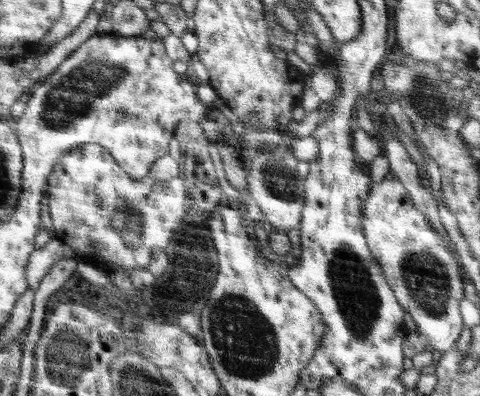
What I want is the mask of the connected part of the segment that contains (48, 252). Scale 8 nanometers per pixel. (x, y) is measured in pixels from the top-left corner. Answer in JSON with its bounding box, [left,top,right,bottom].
[27,239,76,291]

